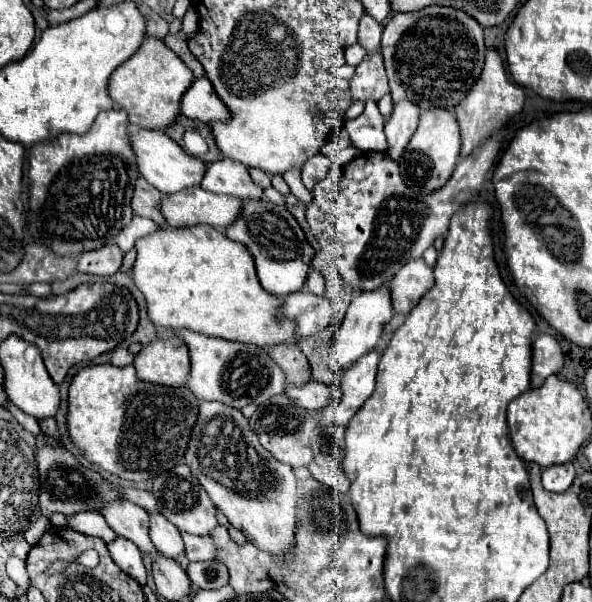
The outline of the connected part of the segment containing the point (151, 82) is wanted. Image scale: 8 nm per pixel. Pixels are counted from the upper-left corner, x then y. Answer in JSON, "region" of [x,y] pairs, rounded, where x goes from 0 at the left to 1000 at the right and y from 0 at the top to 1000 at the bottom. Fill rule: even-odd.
{"region":[[[250,60],[233,80],[230,93],[196,113],[182,146],[189,166],[216,186],[220,206],[240,209],[247,216],[277,216],[304,193],[307,156],[318,150],[318,143],[324,143],[324,133],[324,116],[274,66]]]}

